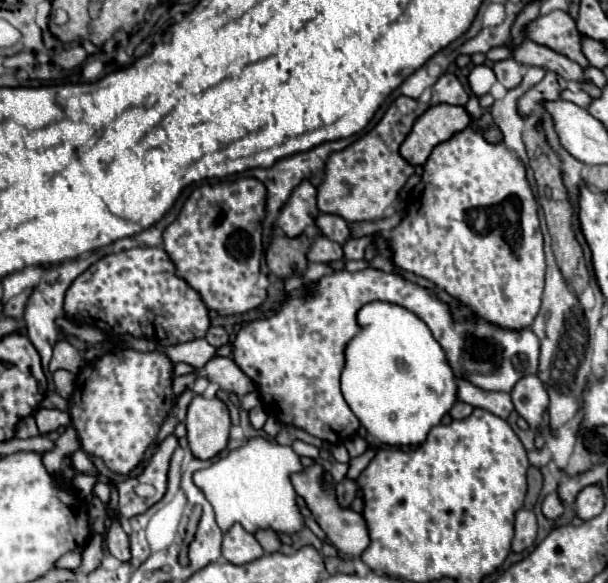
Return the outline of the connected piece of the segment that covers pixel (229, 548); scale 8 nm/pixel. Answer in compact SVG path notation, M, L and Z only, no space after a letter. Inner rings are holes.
M238 523L224 535L222 541L222 555L234 563L234 565L244 565L250 561L256 561L264 555L260 543L256 541L254 535L244 531L244 527L238 527Z

